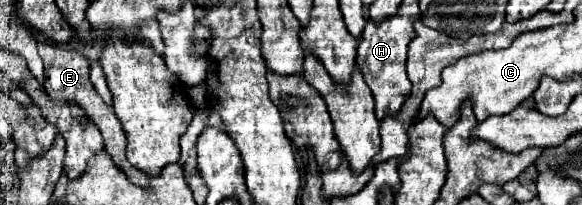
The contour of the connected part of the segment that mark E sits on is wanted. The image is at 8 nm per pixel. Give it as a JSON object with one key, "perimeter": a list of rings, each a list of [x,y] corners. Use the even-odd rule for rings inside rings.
{"perimeter":[[[40,43],[38,49],[40,49],[40,57],[44,61],[44,89],[46,89],[46,93],[52,99],[58,99],[58,101],[78,103],[88,113],[88,117],[96,123],[96,127],[100,129],[100,133],[104,137],[104,147],[106,147],[108,155],[114,159],[116,167],[120,167],[134,185],[142,185],[142,187],[148,185],[148,175],[138,171],[136,167],[132,167],[126,159],[126,135],[122,131],[122,125],[120,125],[114,109],[106,107],[106,103],[102,101],[98,91],[90,83],[90,63],[88,63],[88,59],[78,51],[62,49],[62,47],[48,45],[48,43]]]}

